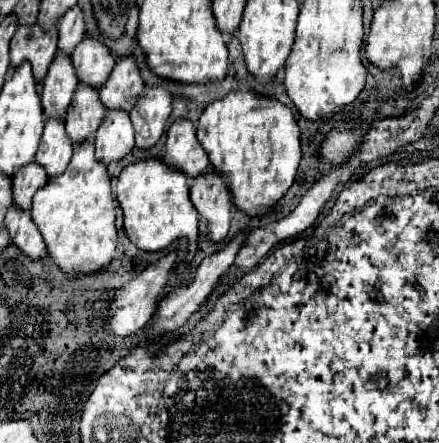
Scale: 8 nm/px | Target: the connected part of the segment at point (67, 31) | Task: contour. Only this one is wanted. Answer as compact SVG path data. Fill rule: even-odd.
M74 7L58 23L58 51L62 55L72 55L74 47L82 41L82 37L84 37L84 15L80 7Z

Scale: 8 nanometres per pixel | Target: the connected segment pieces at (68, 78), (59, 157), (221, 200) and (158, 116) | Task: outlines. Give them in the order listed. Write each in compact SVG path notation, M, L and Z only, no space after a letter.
M58 57L52 61L44 85L42 85L42 109L46 119L64 119L72 103L72 95L78 87L78 77L74 73L70 57Z
M48 121L40 139L36 163L44 167L48 177L58 177L66 171L72 151L74 149L70 145L70 139L66 137L64 121Z
M210 171L206 177L198 177L198 181L190 181L190 201L196 207L198 215L206 223L206 237L212 243L224 241L230 229L232 201L230 193L226 193L224 179Z
M146 87L144 95L134 103L134 109L130 113L138 149L150 149L160 141L170 111L170 93L164 87Z

